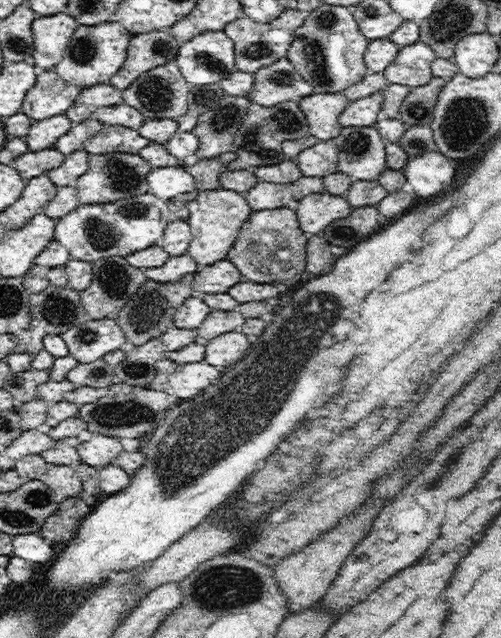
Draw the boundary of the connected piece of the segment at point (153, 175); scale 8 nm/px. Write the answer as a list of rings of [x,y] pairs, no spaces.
[[[178,164],[151,170],[147,174],[147,183],[149,191],[162,201],[182,195],[182,192],[192,192],[196,189],[194,177]]]

